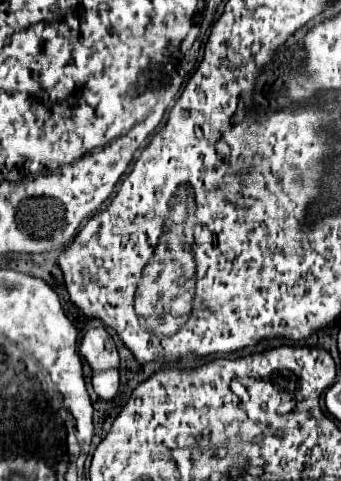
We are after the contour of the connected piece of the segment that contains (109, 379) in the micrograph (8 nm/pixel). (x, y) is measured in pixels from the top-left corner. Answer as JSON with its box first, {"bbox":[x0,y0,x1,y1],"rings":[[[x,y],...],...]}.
{"bbox":[93,370,119,400],"rings":[[[119,370],[93,372],[93,390],[103,400],[113,400],[119,388]]]}

